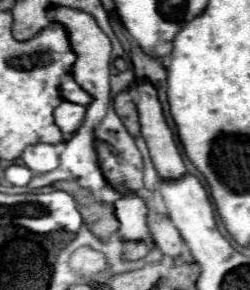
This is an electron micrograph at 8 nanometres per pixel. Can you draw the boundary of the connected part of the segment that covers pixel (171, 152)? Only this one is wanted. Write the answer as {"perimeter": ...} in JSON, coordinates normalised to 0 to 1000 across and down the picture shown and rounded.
{"perimeter":[[[588,272],[556,286],[548,383],[556,383],[564,466],[588,486],[596,534],[620,562],[636,610],[652,617],[732,610],[748,597],[732,548],[692,486],[692,459],[660,417],[660,397],[628,334],[628,307]]]}

